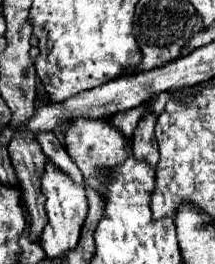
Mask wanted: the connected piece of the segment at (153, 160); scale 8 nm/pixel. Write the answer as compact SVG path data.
M156 115L142 117L142 121L136 127L134 137L132 137L134 157L138 161L146 161L152 169L156 169L156 165L158 165L158 145L154 141L154 123L156 123Z

